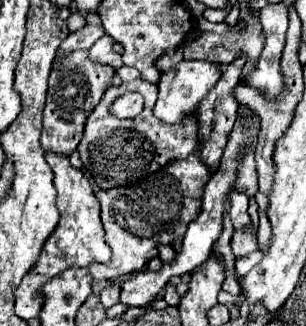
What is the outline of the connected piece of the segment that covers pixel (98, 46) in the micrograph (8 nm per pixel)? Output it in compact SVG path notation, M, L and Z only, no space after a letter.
M104 35L94 44L94 47L88 51L88 59L98 61L102 65L111 65L114 68L123 66L121 56L112 49L112 37Z

